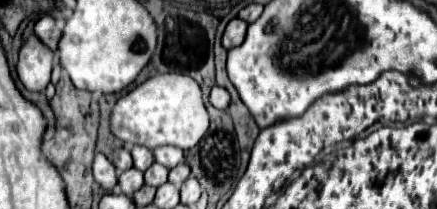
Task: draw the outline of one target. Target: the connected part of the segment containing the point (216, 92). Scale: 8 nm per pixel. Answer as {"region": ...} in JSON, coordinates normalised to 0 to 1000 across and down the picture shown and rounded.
{"region":[[[490,411],[485,440],[481,440],[481,488],[485,488],[494,517],[522,517],[522,498],[526,498],[526,450],[522,450],[508,411]]]}

